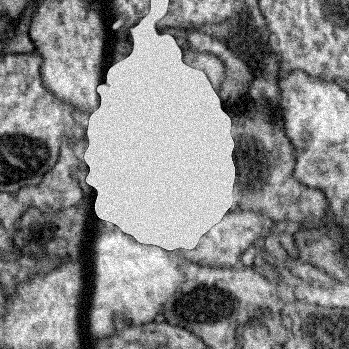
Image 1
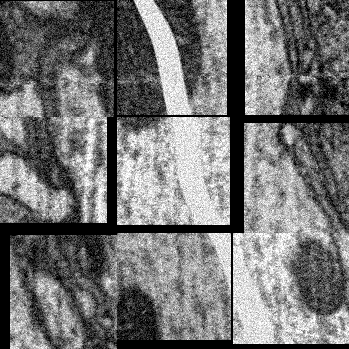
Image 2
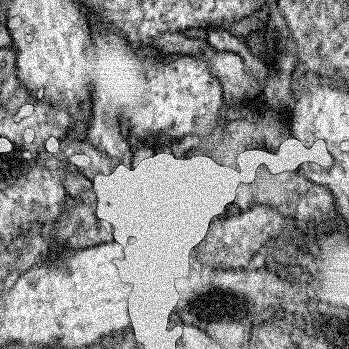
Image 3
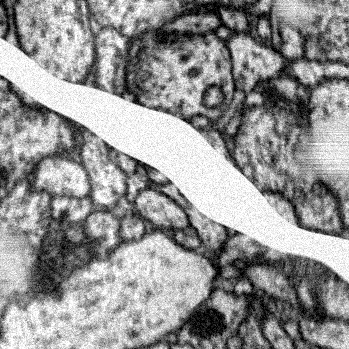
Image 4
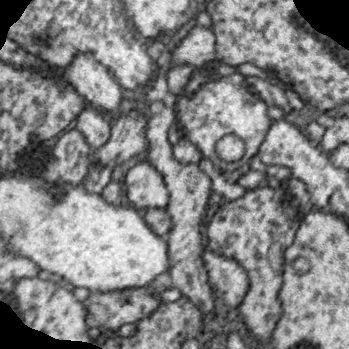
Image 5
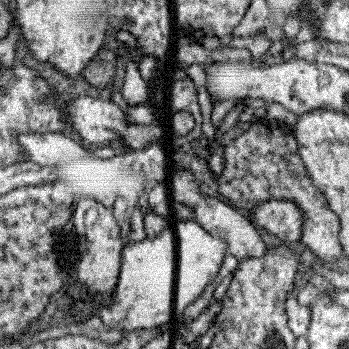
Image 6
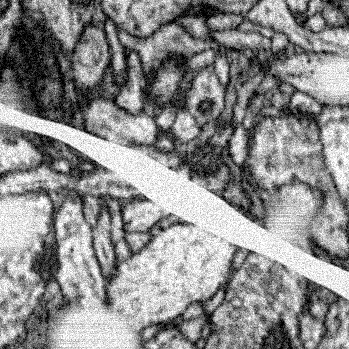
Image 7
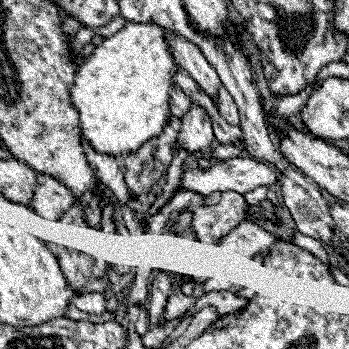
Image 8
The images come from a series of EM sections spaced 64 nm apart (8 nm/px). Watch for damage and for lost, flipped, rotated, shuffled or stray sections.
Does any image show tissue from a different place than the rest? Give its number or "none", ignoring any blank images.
2

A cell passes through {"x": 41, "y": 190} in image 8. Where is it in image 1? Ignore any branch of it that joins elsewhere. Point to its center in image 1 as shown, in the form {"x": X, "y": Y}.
{"x": 218, "y": 241}

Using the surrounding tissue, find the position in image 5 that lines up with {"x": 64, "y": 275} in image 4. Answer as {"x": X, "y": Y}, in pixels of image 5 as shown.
{"x": 48, "y": 173}

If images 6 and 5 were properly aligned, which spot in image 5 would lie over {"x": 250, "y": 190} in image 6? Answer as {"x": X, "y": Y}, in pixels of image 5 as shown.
{"x": 233, "y": 242}

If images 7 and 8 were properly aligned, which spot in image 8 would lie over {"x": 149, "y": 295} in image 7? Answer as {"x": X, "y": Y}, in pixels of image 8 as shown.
{"x": 141, "y": 51}

